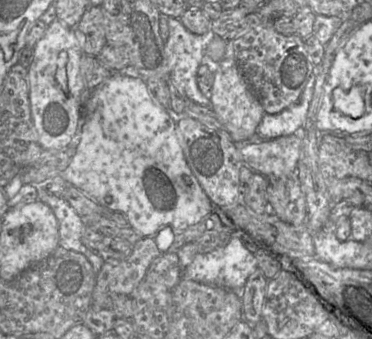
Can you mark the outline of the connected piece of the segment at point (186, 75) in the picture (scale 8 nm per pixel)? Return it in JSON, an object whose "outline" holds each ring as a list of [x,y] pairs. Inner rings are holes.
{"outline":[[[169,17],[169,36],[165,41],[170,77],[181,95],[203,105],[211,106],[210,98],[197,84],[197,72],[205,50],[215,36],[212,30],[198,35],[189,31],[179,18]]]}

